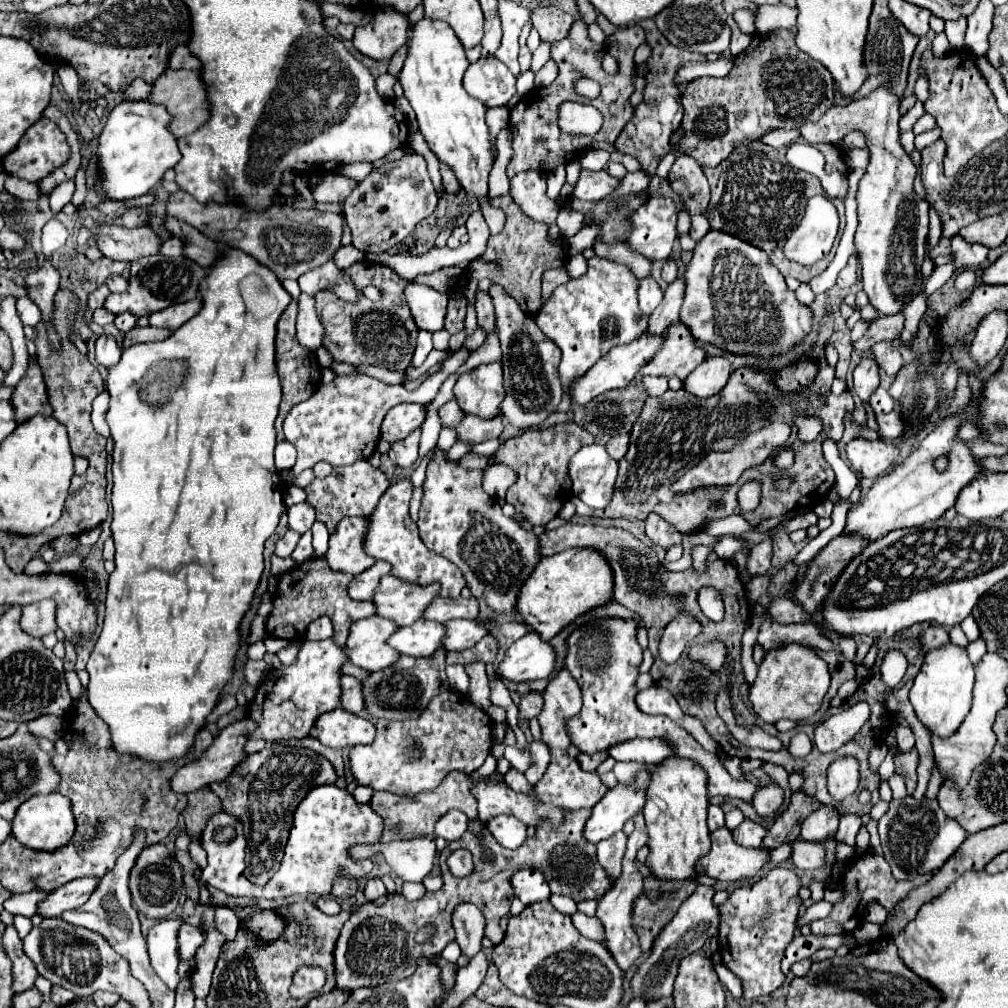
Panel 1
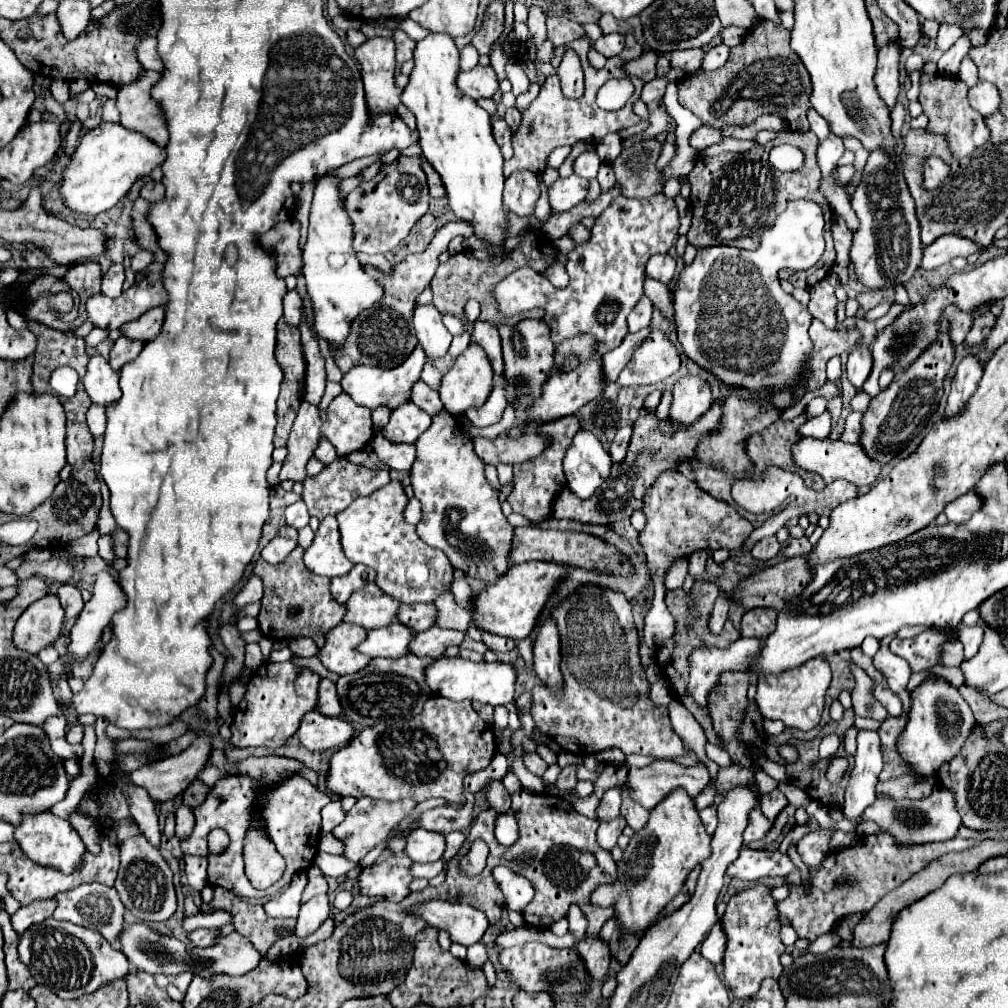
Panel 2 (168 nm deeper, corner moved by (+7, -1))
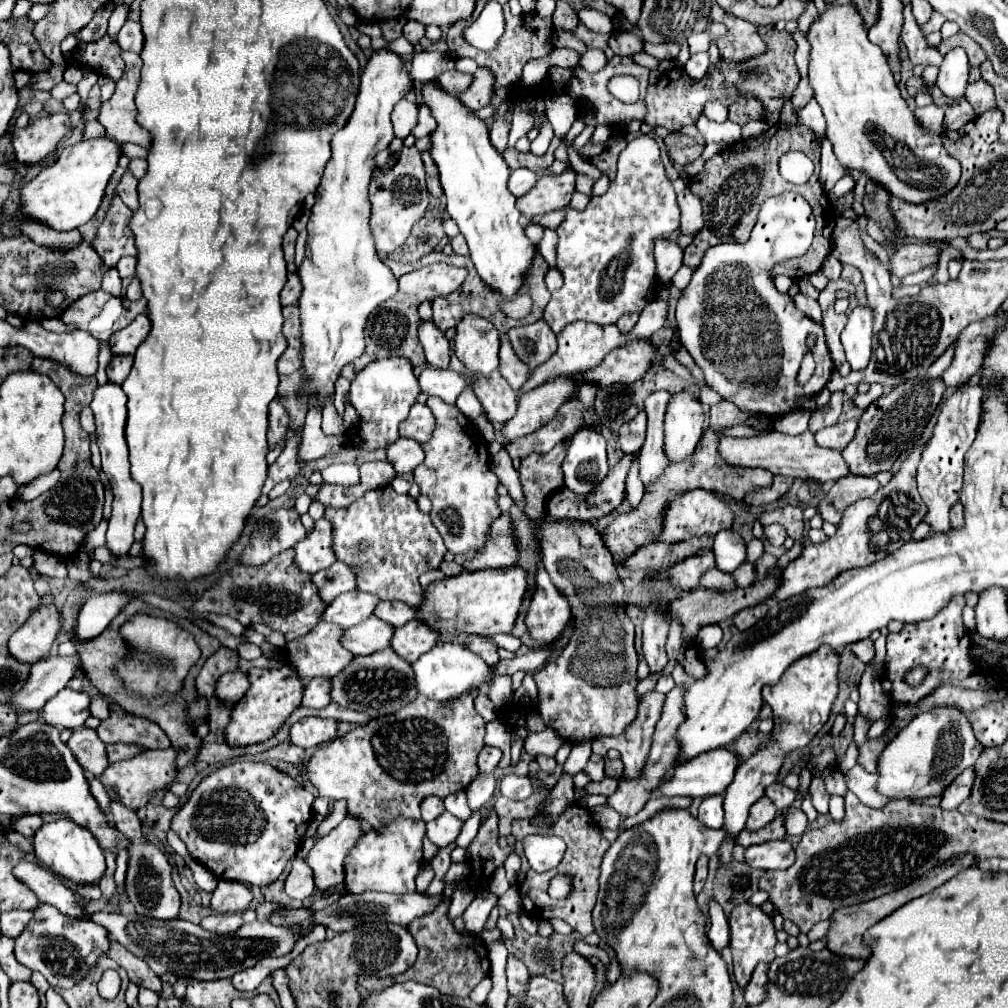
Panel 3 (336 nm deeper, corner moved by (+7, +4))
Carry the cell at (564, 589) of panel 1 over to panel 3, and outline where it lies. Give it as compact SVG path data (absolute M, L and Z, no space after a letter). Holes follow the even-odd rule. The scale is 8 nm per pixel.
M518 565L502 569L482 569L482 571L462 571L456 577L446 577L444 581L432 583L424 591L424 601L420 605L420 621L438 629L442 641L452 639L456 633L510 633L516 625L524 593L528 589L526 571Z

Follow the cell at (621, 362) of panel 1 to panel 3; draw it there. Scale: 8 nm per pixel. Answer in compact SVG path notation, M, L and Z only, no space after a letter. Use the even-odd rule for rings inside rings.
M556 377L524 395L518 399L518 411L516 415L502 427L502 433L506 435L508 441L524 437L528 433L534 433L564 405L570 397L574 397L578 383L570 377Z

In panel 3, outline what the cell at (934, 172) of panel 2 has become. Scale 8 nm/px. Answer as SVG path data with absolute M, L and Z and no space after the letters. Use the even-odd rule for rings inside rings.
M836 1L826 3L826 11L820 13L810 25L806 39L810 43L810 87L826 117L826 137L834 145L836 159L850 169L866 171L866 175L870 175L874 181L888 187L894 197L904 197L912 203L936 199L944 195L944 191L952 189L960 177L960 163L946 153L940 135L926 135L926 131L918 125L914 113L908 109L900 89L894 83L894 77L886 65L886 57L874 43L870 43L864 19L858 13L854 1L848 1L848 5L838 5Z

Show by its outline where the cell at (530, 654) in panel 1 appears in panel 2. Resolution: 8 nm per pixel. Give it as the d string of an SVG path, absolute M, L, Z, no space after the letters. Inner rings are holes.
M460 656L454 658L436 658L432 662L432 666L428 666L428 670L424 670L428 686L432 690L432 694L438 694L442 698L448 698L452 702L462 702L462 700L472 700L472 702L484 702L484 704L504 704L509 710L508 727L516 732L522 728L522 724L516 713L514 704L514 680L516 680L516 672L512 664L506 662L472 662L472 660L464 660Z

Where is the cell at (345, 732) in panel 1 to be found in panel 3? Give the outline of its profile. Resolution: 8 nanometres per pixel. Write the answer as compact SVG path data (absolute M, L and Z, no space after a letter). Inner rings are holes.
M304 717L290 729L290 741L298 747L310 749L322 743L328 743L336 737L338 723L334 719L320 719L320 717Z

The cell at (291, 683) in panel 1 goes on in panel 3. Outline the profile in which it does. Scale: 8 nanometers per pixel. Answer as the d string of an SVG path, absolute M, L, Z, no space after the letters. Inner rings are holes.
M284 665L280 669L252 667L248 671L248 675L250 675L252 687L234 705L232 719L226 727L226 741L228 741L228 745L234 745L234 747L262 743L262 741L274 737L280 731L280 727L286 723L286 719L302 705L302 695L304 695L304 683L300 681L300 677L292 665Z

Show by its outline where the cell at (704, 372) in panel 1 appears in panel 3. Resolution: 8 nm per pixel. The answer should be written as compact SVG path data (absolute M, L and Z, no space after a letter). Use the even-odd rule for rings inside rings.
M682 389L672 395L664 419L664 451L672 463L682 461L694 451L702 437L704 419L702 403L692 391Z

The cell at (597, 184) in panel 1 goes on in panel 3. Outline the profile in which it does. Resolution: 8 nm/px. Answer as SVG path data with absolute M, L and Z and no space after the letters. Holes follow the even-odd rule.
M566 171L562 175L542 175L536 185L526 193L524 199L518 199L518 209L524 217L542 215L554 209L568 207L576 191L576 173Z

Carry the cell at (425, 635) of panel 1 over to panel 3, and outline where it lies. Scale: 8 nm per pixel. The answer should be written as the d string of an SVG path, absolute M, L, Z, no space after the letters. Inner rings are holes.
M370 617L370 621L364 621L364 625L346 629L342 645L354 655L372 655L376 651L390 647L392 637L394 637L394 627L380 621L378 617Z

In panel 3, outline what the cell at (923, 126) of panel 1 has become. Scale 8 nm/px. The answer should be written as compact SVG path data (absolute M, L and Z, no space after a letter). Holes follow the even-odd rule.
M936 105L916 107L914 115L916 115L916 119L922 123L922 127L928 133L942 133L942 117L944 117L944 111L940 107L936 107Z

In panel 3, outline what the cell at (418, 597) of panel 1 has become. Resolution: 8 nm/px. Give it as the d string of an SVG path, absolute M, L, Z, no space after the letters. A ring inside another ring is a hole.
M354 589L354 591L338 595L336 601L332 601L326 607L322 619L336 623L342 629L350 629L350 627L360 625L366 619L370 619L374 615L374 609L378 603L380 603L380 599L376 595Z

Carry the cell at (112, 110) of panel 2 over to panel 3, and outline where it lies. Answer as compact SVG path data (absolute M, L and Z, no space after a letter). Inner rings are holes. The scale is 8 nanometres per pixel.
M94 117L90 121L86 121L86 129L84 129L84 139L92 139L92 137L100 137L104 135L104 127L100 125L100 121Z

